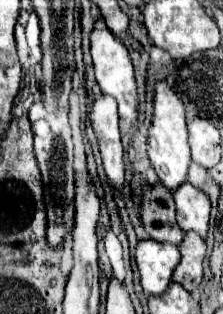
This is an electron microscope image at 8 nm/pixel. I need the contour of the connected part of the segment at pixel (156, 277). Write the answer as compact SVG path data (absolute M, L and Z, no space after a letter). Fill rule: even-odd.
M140 240L136 246L136 264L140 284L146 296L162 294L168 288L174 266L180 262L180 252L174 244Z

